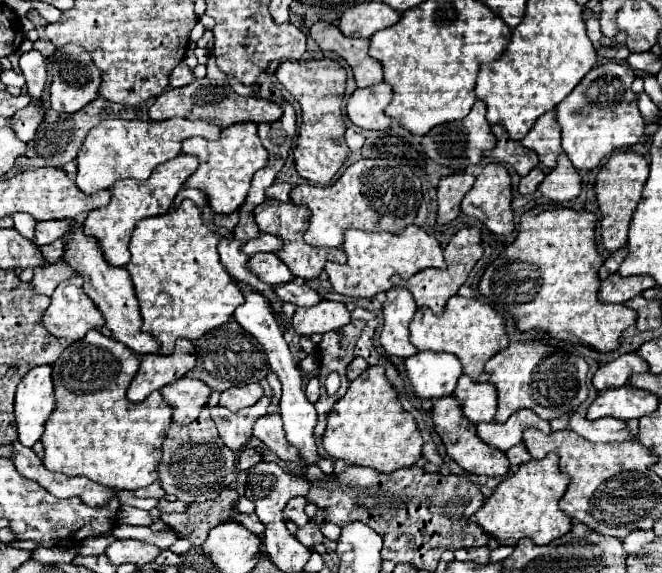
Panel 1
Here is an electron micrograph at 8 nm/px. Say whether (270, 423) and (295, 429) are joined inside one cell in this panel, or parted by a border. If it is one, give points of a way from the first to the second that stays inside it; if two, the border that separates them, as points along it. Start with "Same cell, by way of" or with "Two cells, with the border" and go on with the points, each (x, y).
Two cells, with the border (280, 413), (287, 442), (292, 447), (295, 447), (299, 458), (307, 465)

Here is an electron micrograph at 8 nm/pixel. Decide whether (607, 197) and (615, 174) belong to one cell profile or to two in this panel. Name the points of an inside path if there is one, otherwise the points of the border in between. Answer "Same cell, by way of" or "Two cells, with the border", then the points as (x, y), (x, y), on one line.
Same cell, by way of (614, 186)

